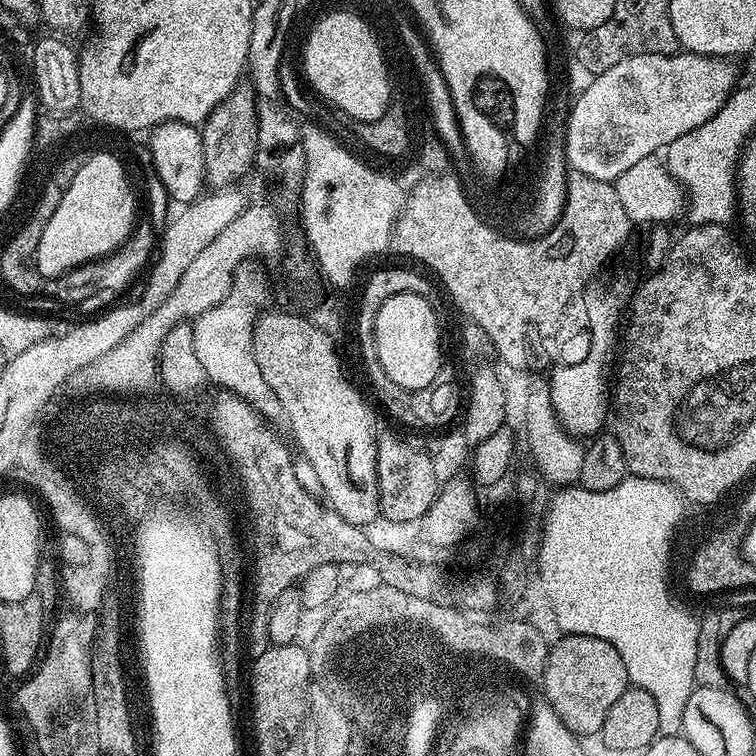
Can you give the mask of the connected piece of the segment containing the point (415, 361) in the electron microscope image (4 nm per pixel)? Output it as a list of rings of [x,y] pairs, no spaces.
[[[396,294],[382,303],[374,322],[374,345],[383,370],[391,381],[408,391],[426,387],[442,369],[440,362],[440,320],[428,296]]]

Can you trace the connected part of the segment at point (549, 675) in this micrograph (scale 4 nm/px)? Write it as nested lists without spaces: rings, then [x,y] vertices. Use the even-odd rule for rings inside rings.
[[[567,634],[559,638],[561,640],[548,649],[542,675],[543,699],[554,706],[554,714],[558,714],[558,718],[562,718],[564,725],[577,737],[595,737],[602,722],[606,722],[606,714],[610,714],[610,706],[614,706],[630,686],[626,666],[618,650],[614,650],[610,642],[602,642],[602,638]]]

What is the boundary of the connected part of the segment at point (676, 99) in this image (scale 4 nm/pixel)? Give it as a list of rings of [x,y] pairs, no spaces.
[[[677,50],[669,56],[666,54],[638,54],[618,62],[618,66],[610,66],[610,70],[597,72],[592,80],[571,101],[571,108],[566,113],[567,128],[563,144],[563,159],[573,172],[581,172],[590,178],[598,178],[614,182],[634,162],[642,162],[642,158],[656,156],[657,153],[674,142],[674,138],[682,138],[682,134],[690,134],[702,122],[710,122],[714,114],[732,95],[737,87],[736,68],[731,59],[722,56],[703,56]]]

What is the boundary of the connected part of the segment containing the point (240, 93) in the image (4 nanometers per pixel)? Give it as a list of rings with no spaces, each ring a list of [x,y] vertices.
[[[237,86],[213,112],[204,119],[200,128],[202,154],[206,162],[205,181],[213,189],[235,185],[256,163],[258,146],[258,114],[256,113],[256,94],[248,86]]]

